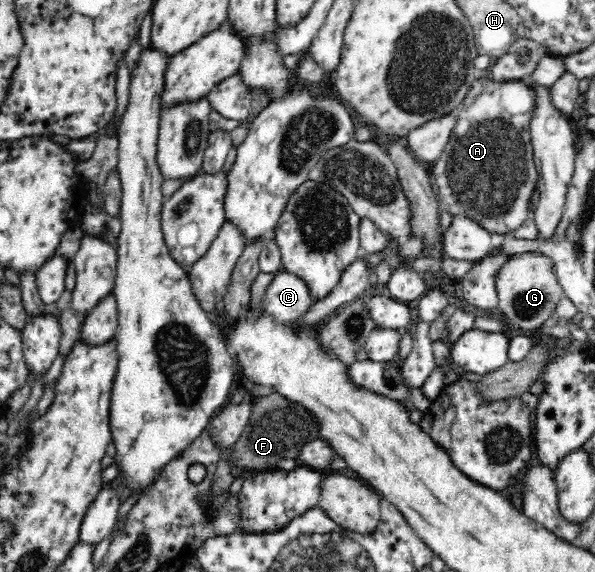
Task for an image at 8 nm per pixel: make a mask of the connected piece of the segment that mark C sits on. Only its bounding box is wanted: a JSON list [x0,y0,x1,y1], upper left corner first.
[264,270,316,321]

